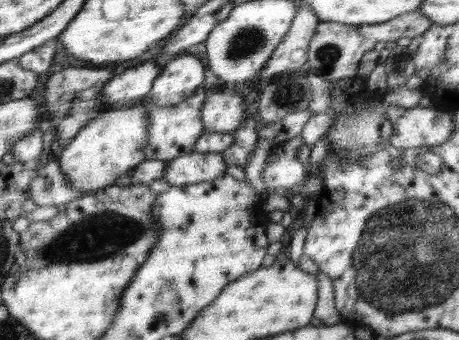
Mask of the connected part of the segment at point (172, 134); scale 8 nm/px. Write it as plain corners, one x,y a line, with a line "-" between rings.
198,86
192,97
176,103
170,107
158,107
157,105
146,105
148,110
148,145
144,147
144,160
170,160
188,153
192,153
192,147
196,139
206,132
200,111
206,101
206,89

